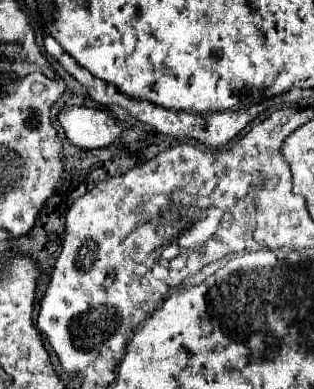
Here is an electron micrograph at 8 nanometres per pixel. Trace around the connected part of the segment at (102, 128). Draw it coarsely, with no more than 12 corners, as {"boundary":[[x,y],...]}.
{"boundary":[[67,106],[57,116],[71,144],[105,148],[123,132],[107,112]]}

